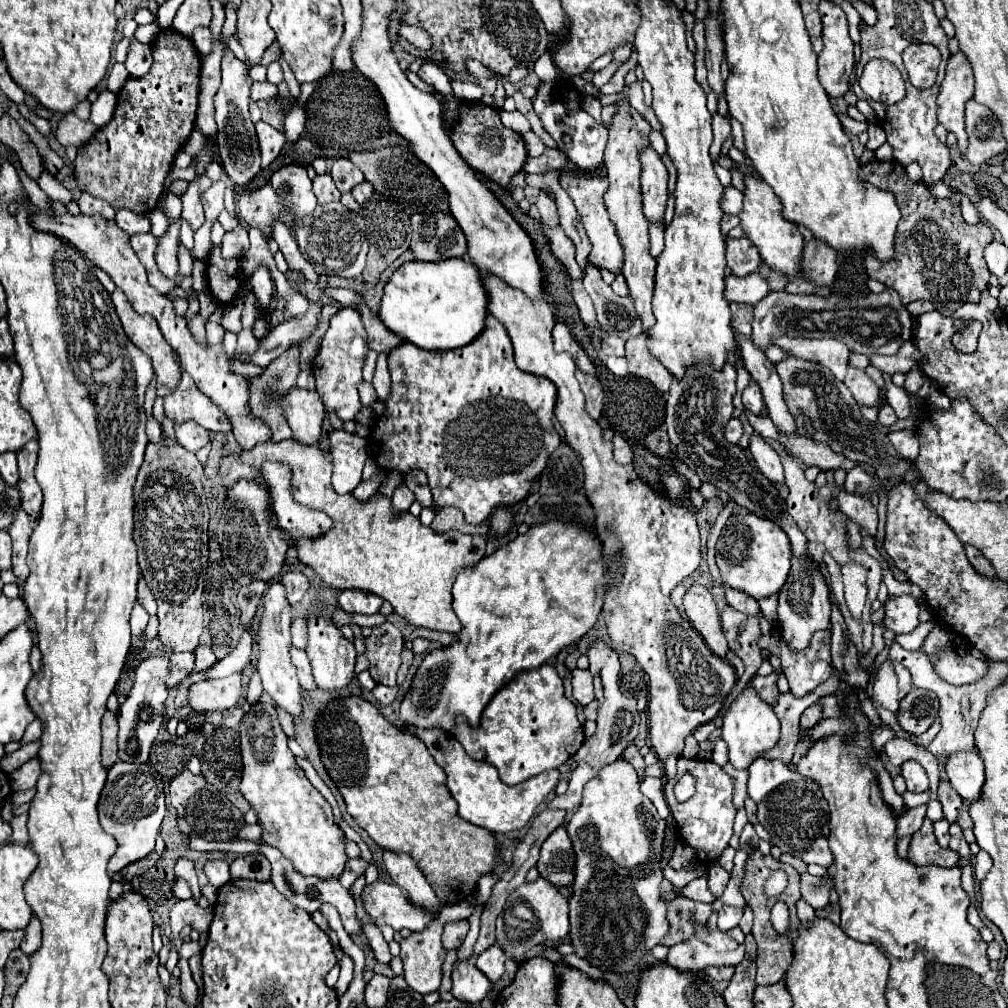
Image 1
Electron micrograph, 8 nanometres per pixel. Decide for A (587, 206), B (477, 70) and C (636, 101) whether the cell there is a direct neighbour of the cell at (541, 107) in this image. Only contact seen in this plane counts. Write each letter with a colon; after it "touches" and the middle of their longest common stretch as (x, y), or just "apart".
A: touches (588, 171)
B: apart
C: apart

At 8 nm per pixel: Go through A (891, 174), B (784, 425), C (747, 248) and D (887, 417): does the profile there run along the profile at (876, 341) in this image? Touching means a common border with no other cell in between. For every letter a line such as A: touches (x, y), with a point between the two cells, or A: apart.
A: touches (897, 294)
B: touches (755, 345)
C: apart
D: apart

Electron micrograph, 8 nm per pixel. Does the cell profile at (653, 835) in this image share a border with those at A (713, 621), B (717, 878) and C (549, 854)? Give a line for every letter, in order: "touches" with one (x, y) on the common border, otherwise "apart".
A: apart
B: apart
C: touches (573, 853)

